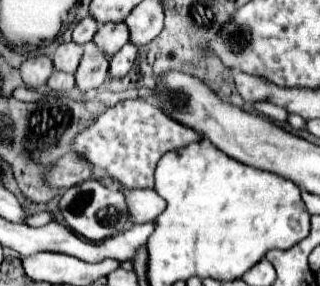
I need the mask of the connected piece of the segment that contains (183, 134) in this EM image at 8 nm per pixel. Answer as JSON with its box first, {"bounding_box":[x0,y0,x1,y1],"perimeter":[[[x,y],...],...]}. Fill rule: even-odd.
{"bounding_box":[72,99,200,189],"perimeter":[[[130,99],[100,113],[94,123],[86,127],[86,131],[80,131],[74,137],[72,151],[86,159],[90,165],[118,179],[128,189],[152,189],[158,159],[168,151],[176,151],[196,141],[200,141],[200,135],[194,129],[174,123],[152,101]]]}

